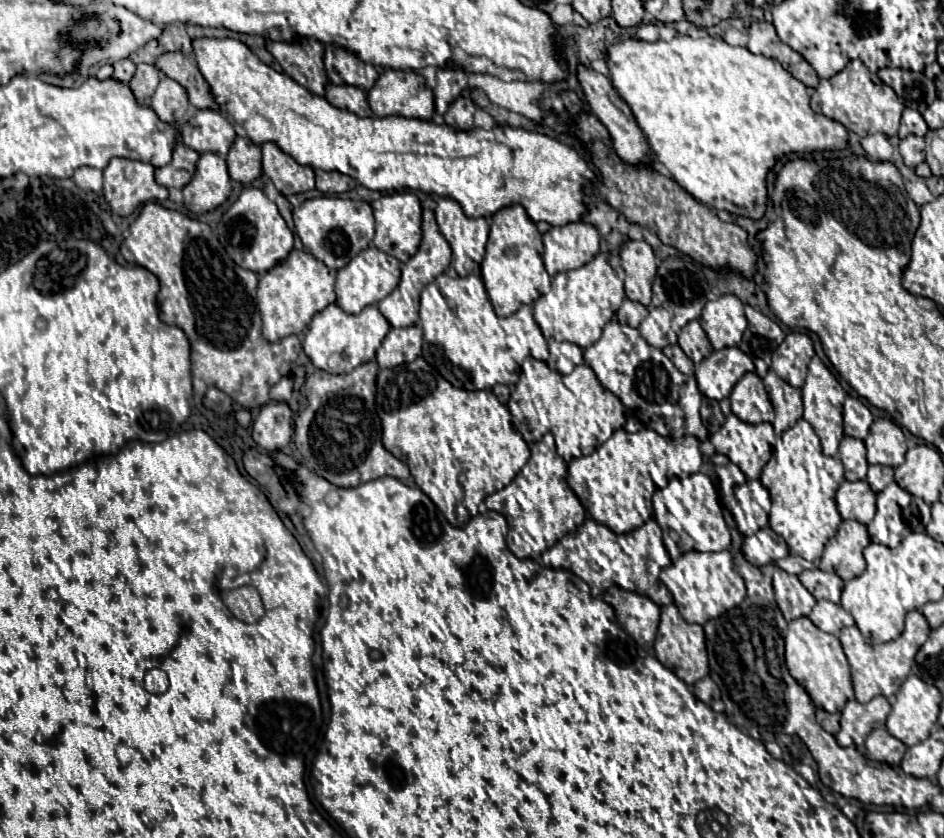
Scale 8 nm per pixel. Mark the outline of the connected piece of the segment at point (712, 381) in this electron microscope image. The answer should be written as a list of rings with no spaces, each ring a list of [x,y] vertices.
[[[740,348],[714,350],[696,366],[698,390],[706,398],[722,400],[746,372],[754,372],[754,362]]]

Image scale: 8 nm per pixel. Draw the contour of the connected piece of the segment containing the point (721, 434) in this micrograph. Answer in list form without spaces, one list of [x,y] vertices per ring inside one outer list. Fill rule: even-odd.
[[[728,414],[720,430],[710,434],[716,452],[728,456],[750,480],[760,476],[762,466],[770,460],[776,439],[770,423],[748,424],[734,414]]]

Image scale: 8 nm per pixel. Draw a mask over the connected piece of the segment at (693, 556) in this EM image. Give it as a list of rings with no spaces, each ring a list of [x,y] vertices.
[[[730,550],[716,554],[686,552],[674,564],[660,572],[660,580],[672,592],[674,604],[686,622],[704,624],[710,618],[718,618],[722,612],[738,606],[746,596],[746,582],[738,572],[734,556]]]

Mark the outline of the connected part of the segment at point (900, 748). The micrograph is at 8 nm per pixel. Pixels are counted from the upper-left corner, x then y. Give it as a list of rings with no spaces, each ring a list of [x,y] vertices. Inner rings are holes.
[[[884,728],[872,730],[866,738],[866,756],[870,760],[878,760],[886,764],[900,764],[904,750],[906,746],[892,734],[888,734],[888,730]]]

